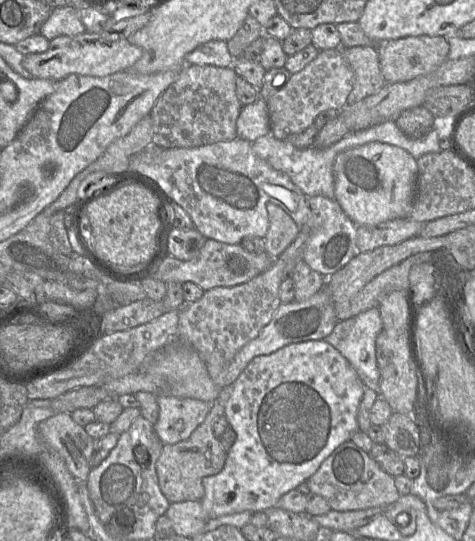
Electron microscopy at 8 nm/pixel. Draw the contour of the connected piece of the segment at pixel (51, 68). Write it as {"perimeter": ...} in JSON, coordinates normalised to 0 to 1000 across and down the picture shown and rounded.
{"perimeter":[[[177,59],[158,67],[122,67],[105,76],[97,96],[59,100],[48,124],[74,144],[126,150],[147,137],[219,142],[274,128],[299,105],[299,91],[267,72],[223,74],[211,61]]]}

